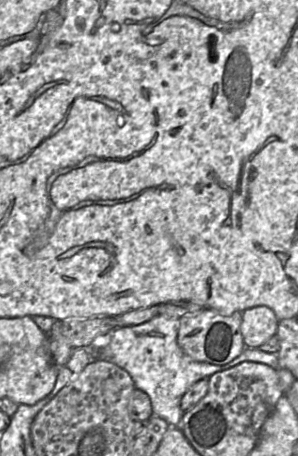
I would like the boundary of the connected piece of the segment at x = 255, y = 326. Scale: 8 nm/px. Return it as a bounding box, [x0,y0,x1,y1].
[240,306,278,348]

